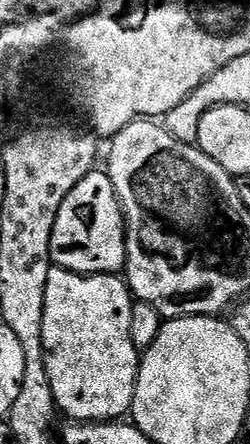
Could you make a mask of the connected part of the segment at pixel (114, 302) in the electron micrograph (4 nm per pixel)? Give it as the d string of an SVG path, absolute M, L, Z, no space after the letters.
M53 266L50 277L46 281L46 305L42 317L42 341L44 342L44 360L46 361L46 373L50 373L50 389L54 389L57 408L64 411L72 421L81 423L106 423L109 421L120 421L131 412L134 401L134 389L136 378L140 372L141 352L137 351L134 341L130 337L130 313L134 296L128 290L127 282L116 275L79 275L73 271L67 271L65 267Z

